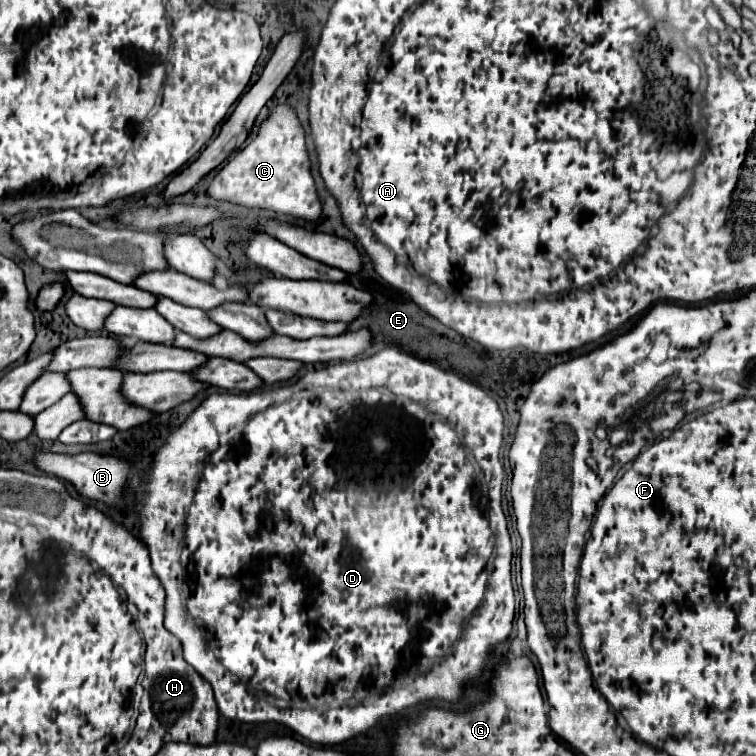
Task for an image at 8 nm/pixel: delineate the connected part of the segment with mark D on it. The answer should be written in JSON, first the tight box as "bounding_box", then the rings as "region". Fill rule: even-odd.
{"bounding_box":[130,347,514,744],"region":[[[385,347],[368,358],[325,364],[320,372],[306,372],[286,388],[256,390],[250,394],[212,394],[168,436],[154,458],[152,470],[144,478],[134,474],[130,488],[144,492],[136,510],[142,524],[140,534],[150,550],[152,568],[166,590],[164,626],[182,642],[184,660],[212,684],[222,716],[240,722],[278,722],[310,742],[340,744],[370,730],[378,720],[420,702],[460,700],[462,682],[482,674],[486,654],[492,646],[508,638],[514,620],[512,543],[502,509],[504,465],[499,458],[502,430],[504,418],[489,391],[427,360],[400,352],[396,347]],[[366,386],[388,386],[392,394],[376,394],[372,390],[380,388],[366,390]],[[476,608],[478,638],[462,638],[464,624]],[[428,658],[442,660],[436,660],[440,666],[430,668],[430,684],[422,684],[420,694],[384,696],[398,674],[408,674],[412,668],[424,674]],[[276,700],[286,700],[286,710],[278,708],[274,704]]]}

